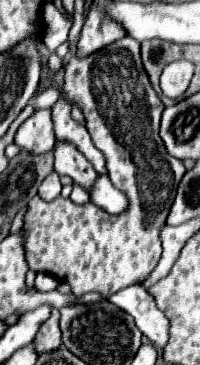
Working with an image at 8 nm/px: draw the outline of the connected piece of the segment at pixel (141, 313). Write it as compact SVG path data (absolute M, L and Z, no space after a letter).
M133 285L127 289L117 291L109 297L113 305L117 305L121 311L129 313L135 323L139 325L139 331L154 343L155 347L163 348L167 344L167 321L163 319L163 313L155 307L155 301L145 293L145 287Z

